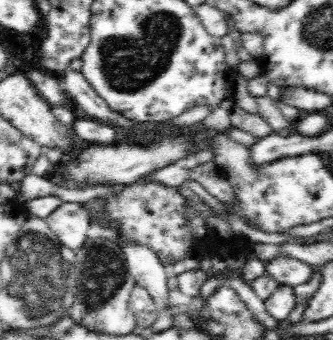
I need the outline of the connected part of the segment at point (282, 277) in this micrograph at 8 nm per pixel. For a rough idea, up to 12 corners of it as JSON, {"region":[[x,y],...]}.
{"region":[[278,255],[265,271],[278,285],[294,288],[310,281],[314,267]]}

